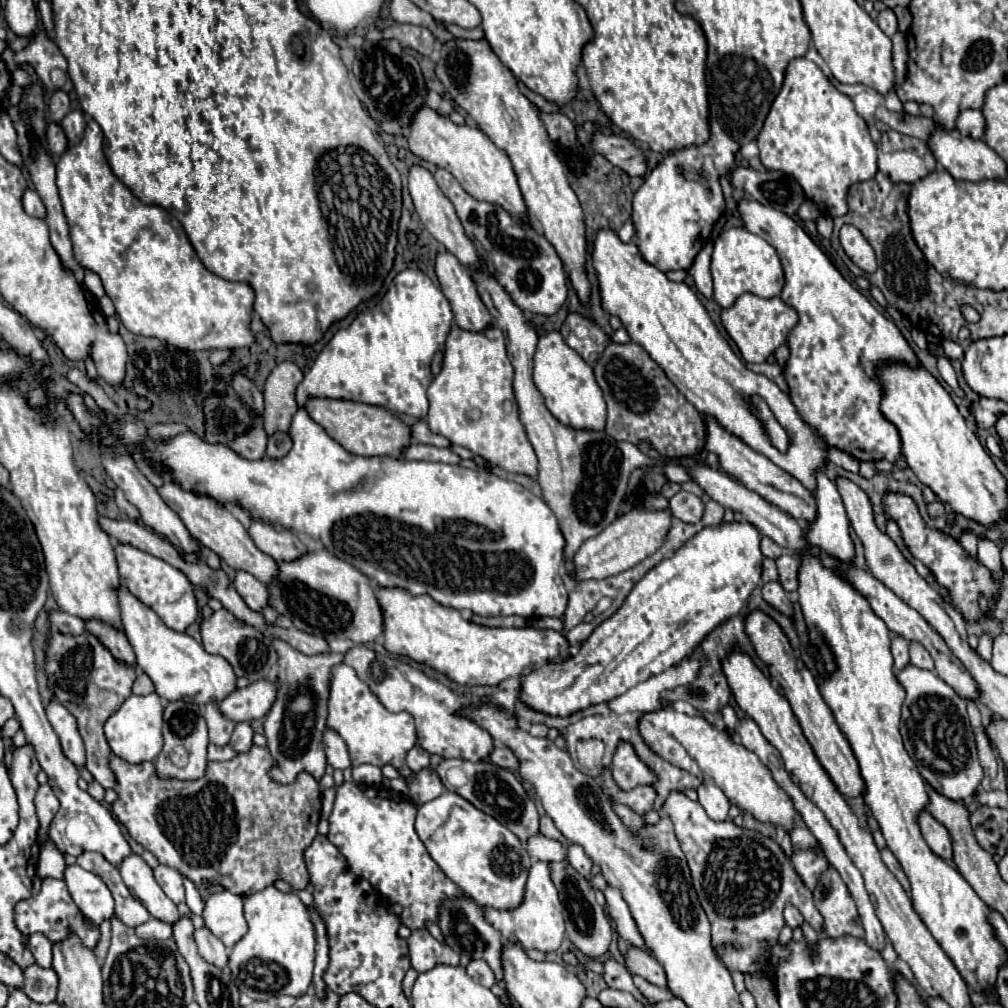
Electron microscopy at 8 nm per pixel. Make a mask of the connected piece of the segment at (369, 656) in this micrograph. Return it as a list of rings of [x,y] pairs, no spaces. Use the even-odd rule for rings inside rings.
[[[353,646],[351,650],[347,650],[343,662],[355,668],[359,678],[367,682],[371,692],[379,698],[379,702],[383,702],[387,710],[409,712],[415,718],[417,744],[423,746],[427,752],[439,754],[441,758],[463,758],[469,762],[481,762],[493,750],[491,734],[459,714],[463,706],[479,702],[471,702],[463,694],[455,694],[441,682],[427,678],[421,670],[415,670],[397,658],[377,654],[365,646]]]

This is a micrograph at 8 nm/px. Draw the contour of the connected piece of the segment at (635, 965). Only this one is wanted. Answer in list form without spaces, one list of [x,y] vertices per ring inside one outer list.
[[[629,946],[629,948],[627,948],[625,966],[629,968],[631,974],[639,974],[639,976],[643,976],[643,978],[649,980],[649,982],[653,982],[653,984],[657,984],[657,986],[661,986],[661,988],[667,988],[665,972],[663,972],[663,968],[659,966],[659,962],[657,962],[651,954],[639,950],[637,946]]]

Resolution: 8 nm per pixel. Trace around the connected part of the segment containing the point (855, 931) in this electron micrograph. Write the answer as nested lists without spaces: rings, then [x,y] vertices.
[[[829,866],[813,892],[815,906],[825,918],[827,936],[843,936],[851,934],[863,938],[863,926],[859,924],[859,914],[851,894],[847,894],[845,882],[839,878],[837,870]]]

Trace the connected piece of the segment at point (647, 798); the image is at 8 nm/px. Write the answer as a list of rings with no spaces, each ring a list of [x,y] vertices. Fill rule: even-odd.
[[[605,768],[601,772],[601,776],[605,778],[605,794],[613,796],[617,802],[623,802],[627,806],[631,806],[637,814],[643,814],[647,810],[653,808],[653,800],[655,800],[655,790],[651,786],[637,786],[631,792],[623,792],[611,778],[611,772]]]

